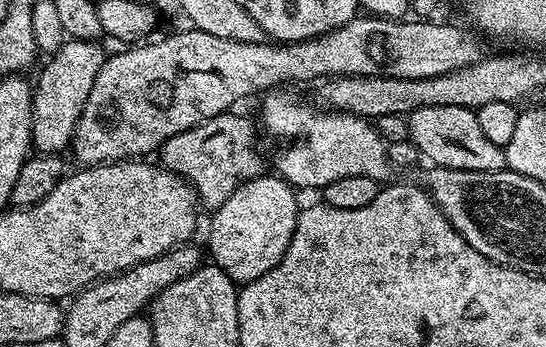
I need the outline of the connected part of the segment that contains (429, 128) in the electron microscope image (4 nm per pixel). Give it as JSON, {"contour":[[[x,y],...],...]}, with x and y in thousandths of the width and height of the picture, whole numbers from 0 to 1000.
{"contour":[[[786,303],[745,334],[753,409],[764,418],[784,473],[815,487],[853,493],[919,493],[929,476],[929,438],[888,395],[870,320],[837,303]]]}

